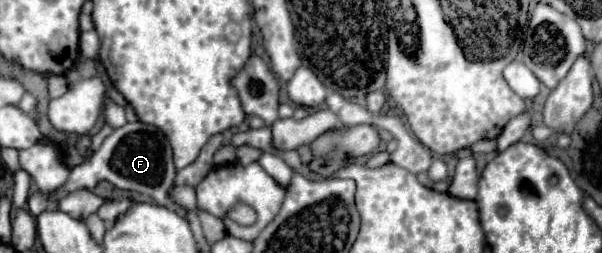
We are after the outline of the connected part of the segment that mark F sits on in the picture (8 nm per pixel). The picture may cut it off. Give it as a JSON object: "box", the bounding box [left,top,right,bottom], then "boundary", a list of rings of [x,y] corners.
{"box":[28,121,182,217],"boundary":[[[134,121],[134,123],[126,123],[120,129],[114,129],[114,133],[104,139],[102,147],[90,159],[76,165],[72,169],[64,189],[60,189],[56,195],[42,195],[42,193],[30,195],[28,211],[30,211],[30,215],[36,217],[46,209],[56,209],[56,201],[66,197],[72,191],[78,191],[78,189],[84,189],[84,187],[94,189],[100,181],[110,181],[118,189],[148,195],[158,205],[172,207],[182,215],[182,209],[172,205],[172,199],[168,195],[172,181],[174,181],[174,175],[176,175],[176,169],[174,169],[174,161],[172,161],[172,149],[170,149],[170,143],[166,141],[164,133],[158,127]]]}

